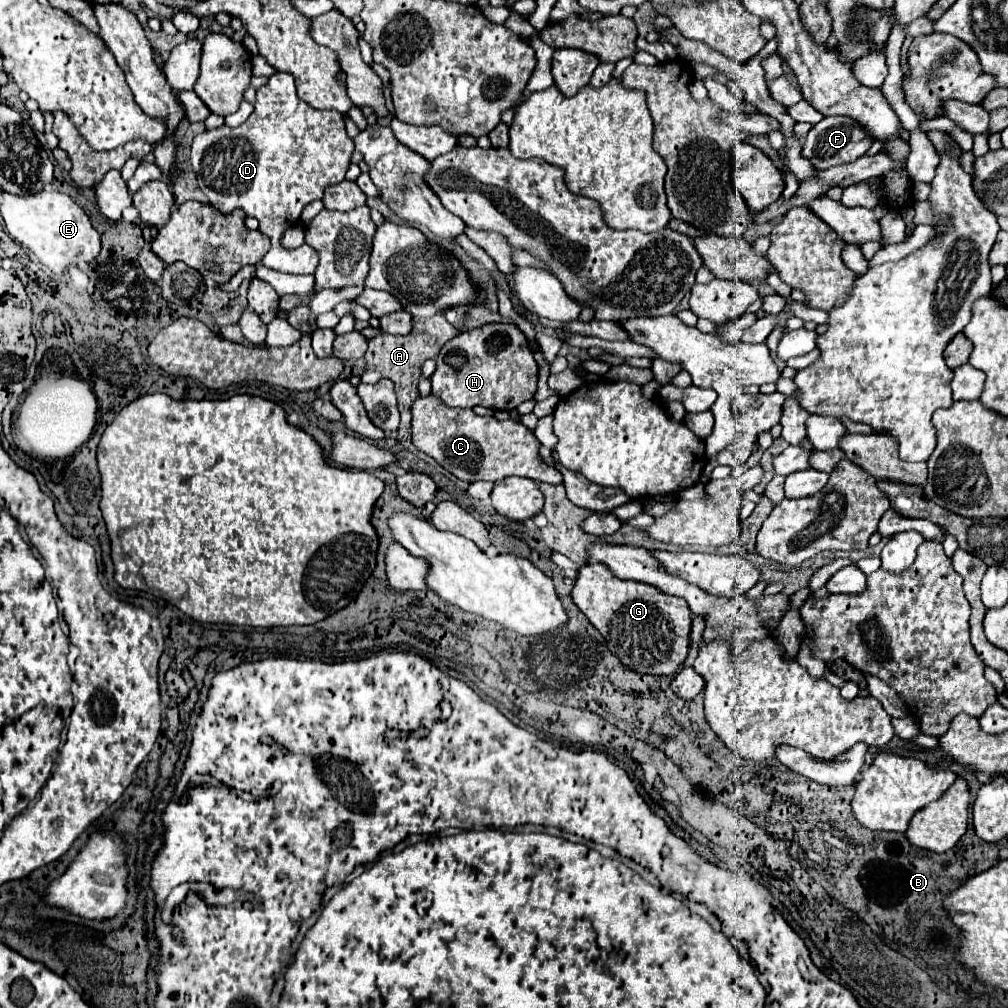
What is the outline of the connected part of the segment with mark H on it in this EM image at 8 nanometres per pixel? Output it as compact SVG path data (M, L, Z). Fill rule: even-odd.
M494 322L460 332L456 338L446 342L436 356L436 372L430 382L432 394L446 406L484 406L510 412L522 402L534 398L538 386L538 364L526 336L516 324Z

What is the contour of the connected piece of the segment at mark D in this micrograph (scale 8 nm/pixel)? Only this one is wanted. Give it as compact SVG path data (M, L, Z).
M276 72L266 86L256 94L254 112L238 128L214 128L198 134L192 142L192 168L198 176L202 192L208 196L210 204L222 214L242 208L246 216L254 216L260 222L260 230L272 240L270 254L262 258L266 268L288 272L288 274L314 274L318 268L318 252L303 244L290 249L282 246L284 232L300 220L300 212L306 204L322 200L324 188L344 180L344 174L350 166L350 156L354 152L354 142L346 134L344 116L336 110L314 110L310 104L302 102L296 94L294 78L286 72Z

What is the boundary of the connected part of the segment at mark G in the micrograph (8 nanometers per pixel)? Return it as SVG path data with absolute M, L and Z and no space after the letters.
M588 562L580 566L578 580L572 588L572 598L576 606L586 614L586 618L606 638L608 650L616 654L624 666L640 674L674 674L678 666L686 660L688 646L690 646L690 622L692 622L692 614L690 614L690 608L686 606L686 600L678 596L662 594L656 586L650 586L644 582L620 580L610 572L608 566L598 562Z

